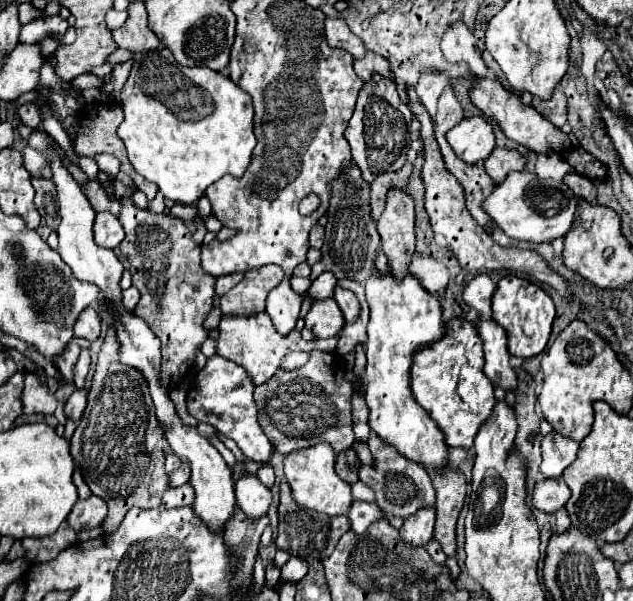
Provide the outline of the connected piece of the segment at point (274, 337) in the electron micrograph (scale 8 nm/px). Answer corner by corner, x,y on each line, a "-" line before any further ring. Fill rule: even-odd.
262,311
262,313
256,313
256,315
250,315
250,317
236,317
236,315
224,315
222,321
220,321
220,337
218,337
218,355
238,363
240,367
246,369
248,377
260,385
264,381
268,381
278,369
280,369
280,363
282,359
288,355
288,353
294,353
294,351
314,351
314,349
320,349
320,351
334,351
336,349
336,343
338,343
338,337
334,339
312,339
312,341
304,341
300,337
300,331
298,329
292,329
288,335
280,335
268,313

